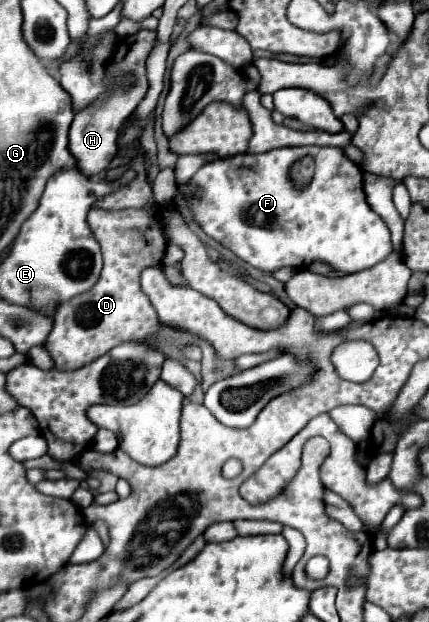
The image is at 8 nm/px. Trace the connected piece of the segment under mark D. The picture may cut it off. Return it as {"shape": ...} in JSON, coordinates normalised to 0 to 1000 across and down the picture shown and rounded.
{"shape":[[[205,339],[205,362],[219,375],[219,384],[238,397],[242,429],[228,455],[140,487],[126,503],[126,529],[107,545],[107,564],[131,584],[131,593],[182,593],[252,568],[284,548],[340,548],[345,539],[364,537],[373,529],[368,506],[350,490],[345,477],[326,465],[326,439],[350,428],[373,429],[387,445],[410,458],[434,458],[429,445],[406,426],[380,421],[387,381],[378,378],[378,362],[368,349],[350,339]]]}

